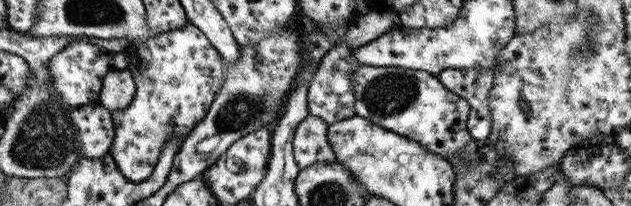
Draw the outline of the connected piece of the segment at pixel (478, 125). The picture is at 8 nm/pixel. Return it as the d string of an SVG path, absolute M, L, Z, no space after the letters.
M445 69L437 75L439 82L470 105L467 132L475 141L486 141L491 135L492 113L489 92L495 84L493 69Z

